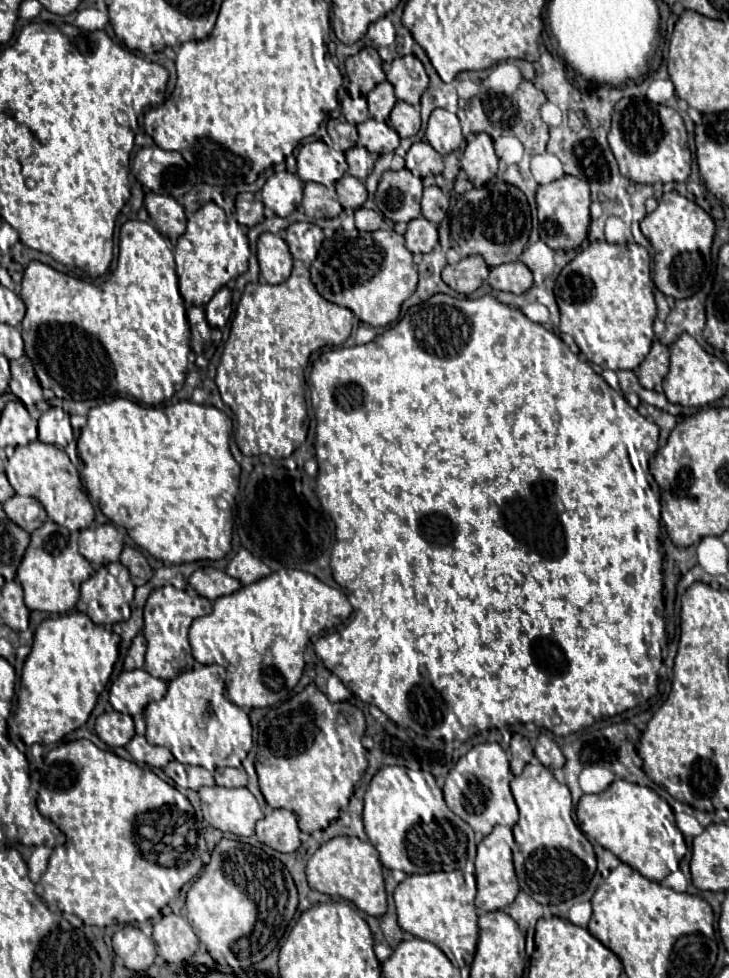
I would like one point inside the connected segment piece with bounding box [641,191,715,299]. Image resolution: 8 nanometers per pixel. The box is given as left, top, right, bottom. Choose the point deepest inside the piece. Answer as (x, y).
(678, 225)

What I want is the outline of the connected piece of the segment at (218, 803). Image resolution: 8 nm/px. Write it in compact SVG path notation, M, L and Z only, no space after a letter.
M215 785L215 787L201 787L197 791L180 787L178 791L182 792L189 801L201 801L191 803L195 810L195 819L198 814L205 815L209 825L217 827L223 834L234 835L242 843L249 844L249 838L256 836L255 823L263 817L263 811L247 787L225 789L225 787Z

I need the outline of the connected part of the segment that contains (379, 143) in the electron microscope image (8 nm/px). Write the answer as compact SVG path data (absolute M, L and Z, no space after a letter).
M367 119L365 123L357 125L359 138L357 146L365 147L371 153L391 153L399 147L399 135L393 127L389 127L385 121Z

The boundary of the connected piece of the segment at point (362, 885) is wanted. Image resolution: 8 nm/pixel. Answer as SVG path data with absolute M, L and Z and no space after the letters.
M333 837L313 853L305 867L305 873L311 889L327 893L331 897L343 897L355 903L363 913L383 917L387 909L387 895L379 853L371 843L365 843L357 837Z

